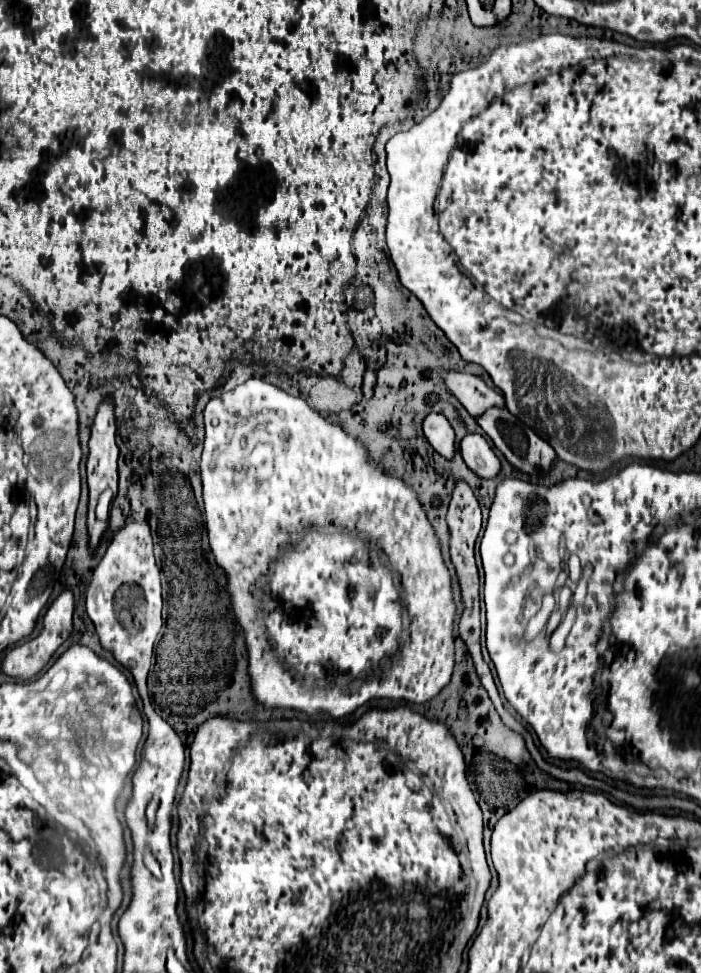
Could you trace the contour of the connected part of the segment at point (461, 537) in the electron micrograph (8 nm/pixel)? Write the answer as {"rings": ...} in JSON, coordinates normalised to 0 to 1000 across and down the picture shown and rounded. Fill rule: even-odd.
{"rings":[[[652,493],[649,495],[649,502],[646,502],[646,510],[643,510],[643,518],[641,518],[641,526],[638,526],[638,539],[641,539],[641,545],[643,545],[643,576],[649,578],[649,584],[652,584],[652,592],[655,592],[655,600],[658,600],[658,608],[660,608],[660,621],[663,621],[663,629],[658,633],[658,639],[655,639],[655,652],[658,656],[663,658],[663,662],[669,664],[669,670],[672,670],[672,676],[678,680],[678,687],[680,687],[680,693],[686,697],[686,703],[689,707],[698,711],[698,717],[706,724],[706,730],[709,734],[715,736],[718,744],[735,752],[740,752],[749,763],[752,763],[752,769],[757,773],[757,779],[763,781],[763,785],[775,791],[775,793],[783,793],[786,798],[803,798],[806,795],[806,802],[815,804],[815,806],[832,806],[832,808],[846,808],[846,802],[832,793],[832,791],[800,791],[795,787],[786,787],[786,785],[777,785],[772,773],[766,771],[763,763],[760,763],[760,756],[755,754],[755,750],[749,746],[743,746],[715,724],[715,716],[706,704],[703,694],[695,680],[689,678],[686,674],[686,664],[683,664],[683,592],[680,592],[680,580],[678,580],[678,571],[675,571],[675,561],[678,561],[678,555],[683,551],[683,545],[686,545],[686,522],[683,522],[683,516],[672,504],[672,499],[660,493]]]}

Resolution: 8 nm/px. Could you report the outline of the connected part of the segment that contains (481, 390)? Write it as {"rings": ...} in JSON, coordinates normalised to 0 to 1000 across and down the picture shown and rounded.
{"rings":[[[612,380],[615,384],[629,384],[638,401],[652,407],[652,411],[666,419],[672,428],[692,423],[700,417],[718,417],[720,411],[712,403],[698,399],[683,386],[646,382],[646,380]]]}

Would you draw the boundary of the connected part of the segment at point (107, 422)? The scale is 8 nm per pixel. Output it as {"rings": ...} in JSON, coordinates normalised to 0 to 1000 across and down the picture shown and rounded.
{"rings":[[[150,407],[138,419],[138,425],[130,436],[130,452],[127,452],[127,471],[124,471],[124,497],[127,497],[127,530],[124,530],[124,541],[127,541],[127,559],[130,563],[138,563],[144,549],[153,543],[153,536],[144,536],[136,530],[136,520],[141,510],[158,502],[167,506],[167,469],[170,460],[164,456],[164,425],[161,425],[161,407]]]}

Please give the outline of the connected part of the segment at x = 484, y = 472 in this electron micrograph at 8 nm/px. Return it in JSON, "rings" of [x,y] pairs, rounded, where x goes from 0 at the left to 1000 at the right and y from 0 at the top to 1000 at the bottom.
{"rings":[[[666,446],[658,450],[655,465],[663,477],[686,491],[706,491],[712,487],[712,471],[686,446]]]}

